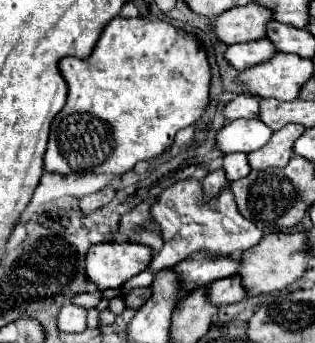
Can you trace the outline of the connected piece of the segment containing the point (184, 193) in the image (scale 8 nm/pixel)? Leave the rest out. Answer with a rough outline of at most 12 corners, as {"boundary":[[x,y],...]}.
{"boundary":[[197,179],[169,185],[151,217],[165,245],[123,295],[197,251],[229,257],[263,231],[237,211],[231,189],[197,205]]}

